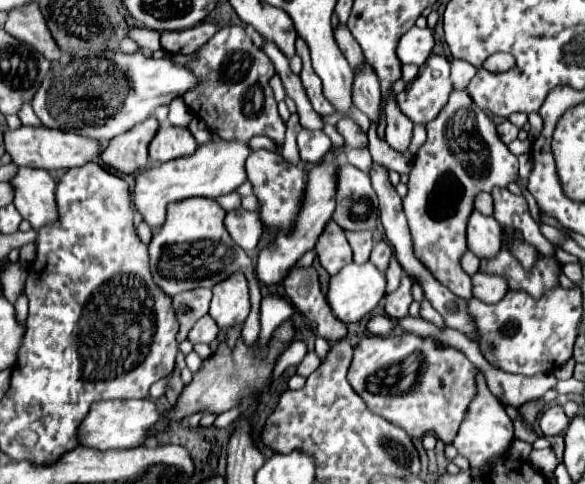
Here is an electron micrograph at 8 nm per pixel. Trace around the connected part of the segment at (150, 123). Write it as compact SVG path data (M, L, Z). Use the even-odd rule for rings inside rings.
M149 117L147 121L135 125L135 129L111 139L107 149L101 153L101 161L113 171L125 175L145 169L149 161L147 145L155 135L155 129L159 129L159 123Z

